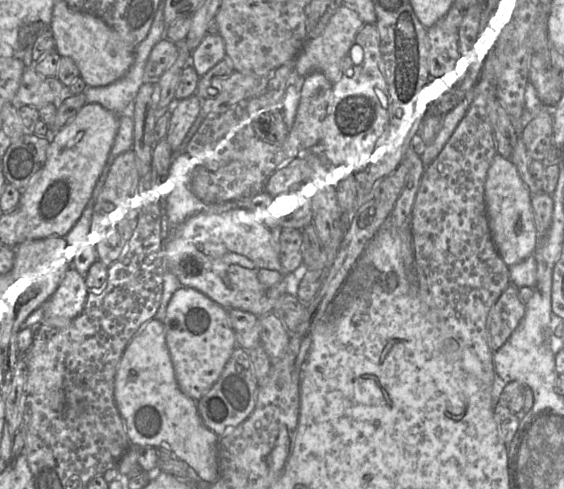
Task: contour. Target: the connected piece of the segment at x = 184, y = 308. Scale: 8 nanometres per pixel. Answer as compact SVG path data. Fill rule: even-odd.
M183 286L171 297L162 322L177 384L197 402L218 380L237 346L227 309L202 292Z

